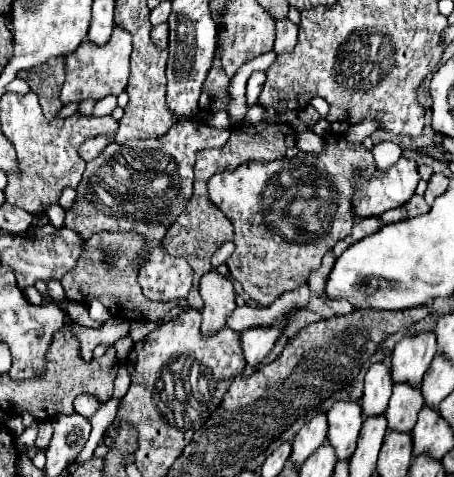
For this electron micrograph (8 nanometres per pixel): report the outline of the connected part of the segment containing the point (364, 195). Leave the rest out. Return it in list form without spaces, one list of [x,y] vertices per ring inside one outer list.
[[[403,156],[387,172],[375,170],[373,178],[369,182],[361,182],[355,190],[355,216],[381,216],[385,210],[403,206],[415,194],[419,180],[417,162]]]

